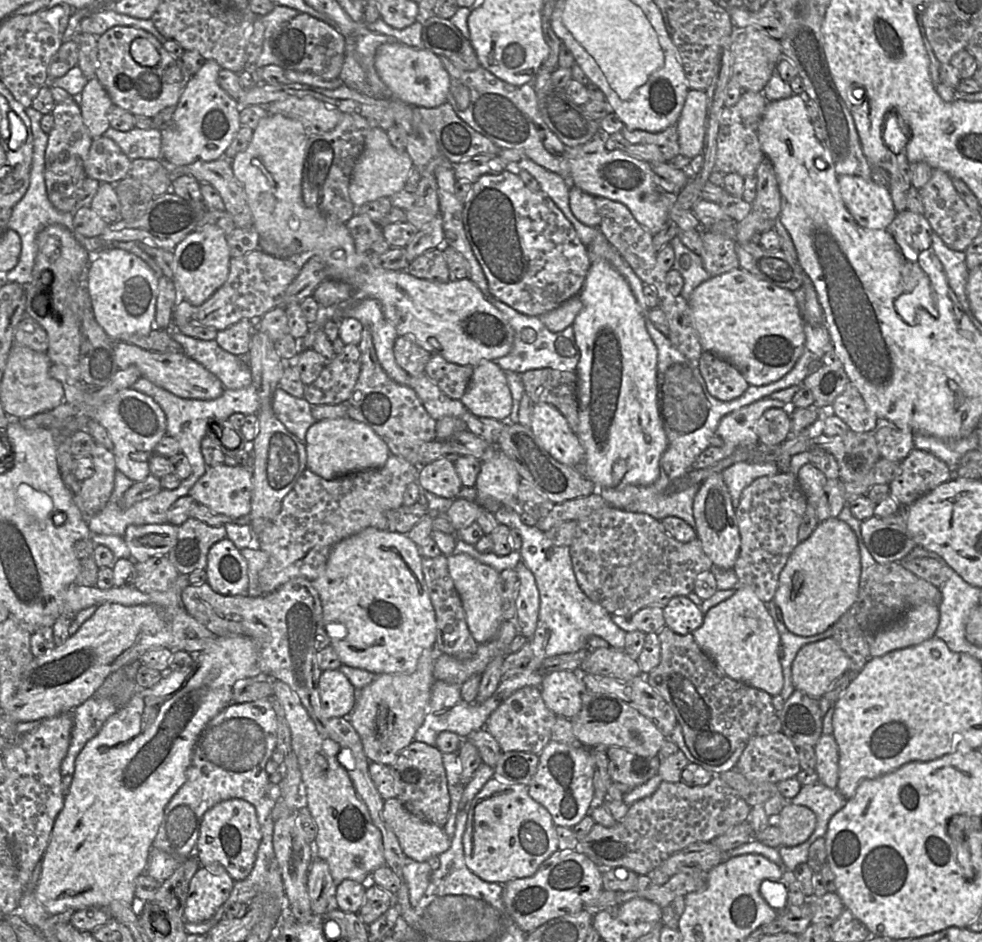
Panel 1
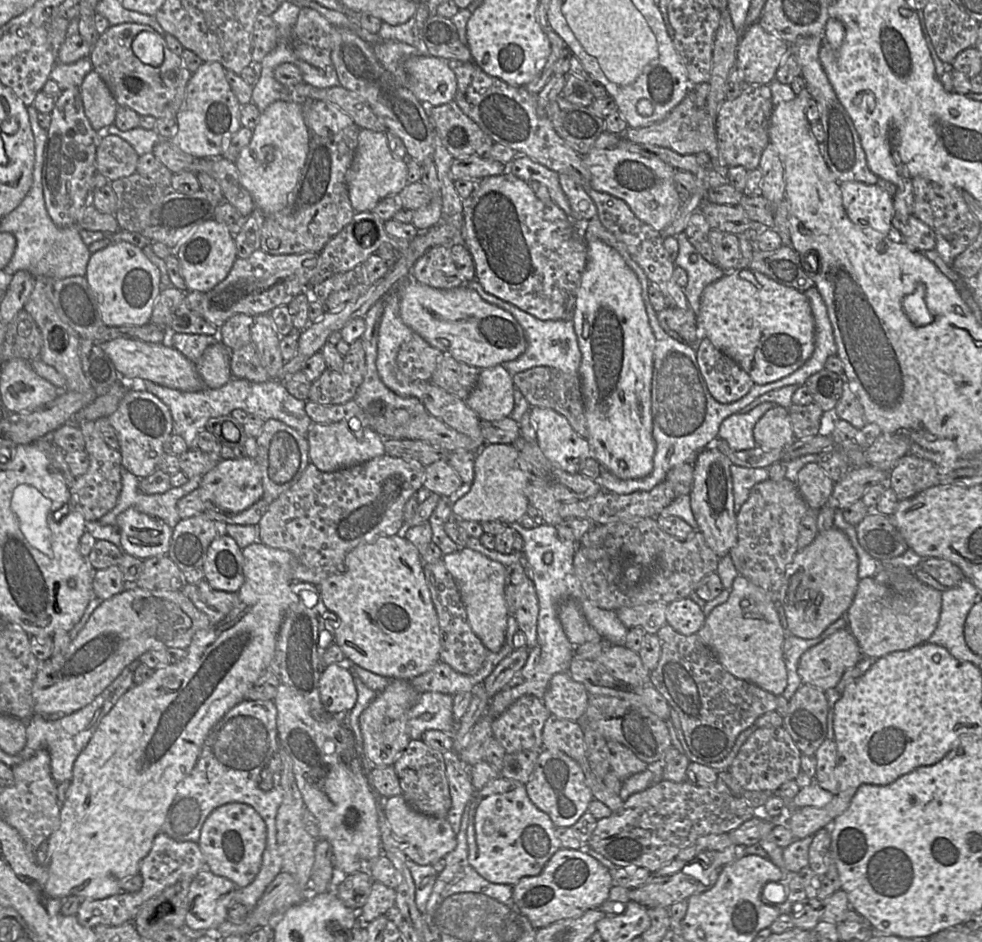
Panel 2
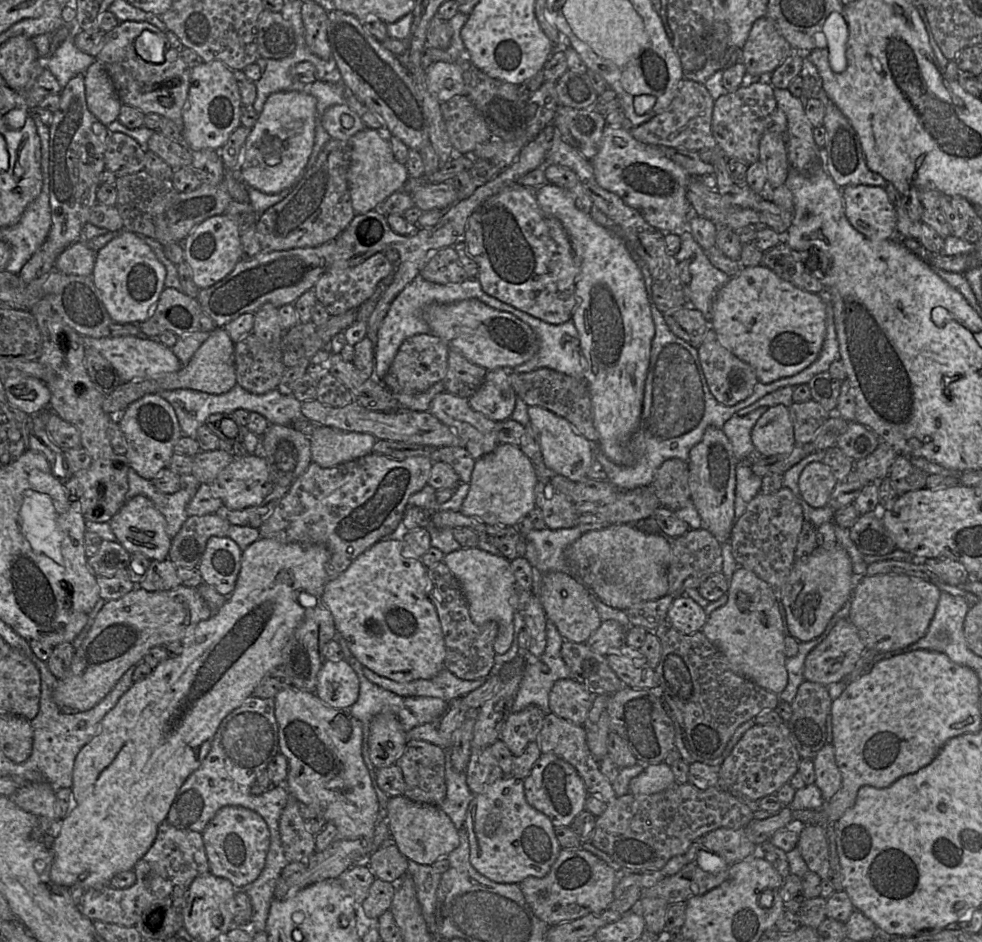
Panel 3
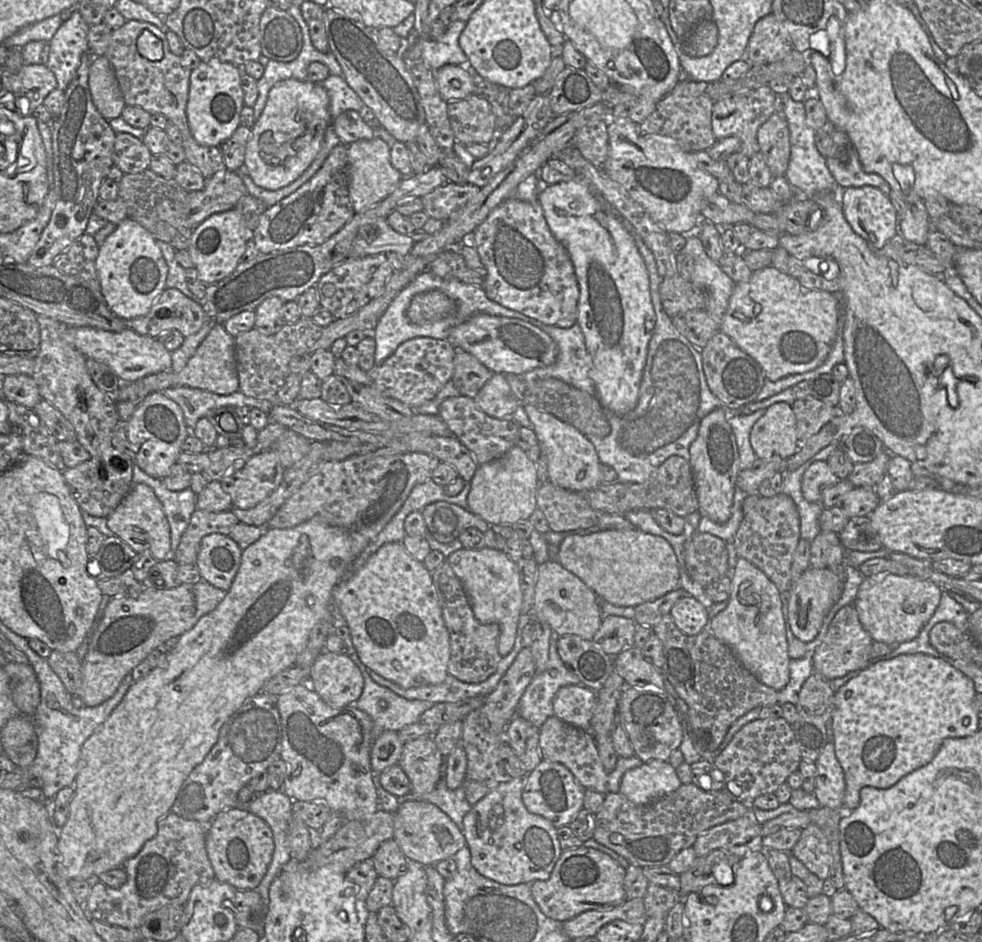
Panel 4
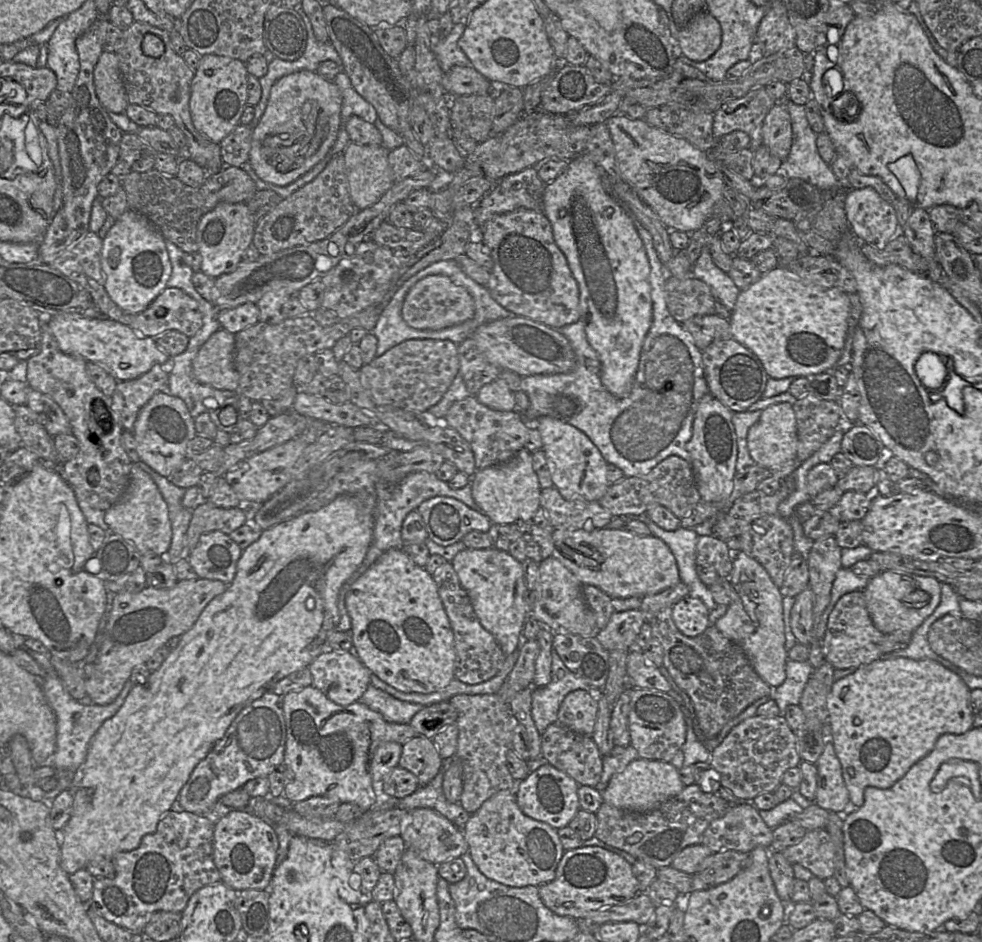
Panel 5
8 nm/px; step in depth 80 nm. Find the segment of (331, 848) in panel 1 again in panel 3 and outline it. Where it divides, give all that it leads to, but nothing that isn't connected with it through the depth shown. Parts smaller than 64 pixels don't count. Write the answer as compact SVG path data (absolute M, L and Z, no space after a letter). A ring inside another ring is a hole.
M287 686L282 689L275 697L275 717L279 728L279 746L280 752L284 755L288 761L288 777L285 782L289 794L294 796L299 802L318 810L326 823L332 823L337 828L336 839L352 840L358 838L371 838L374 833L375 826L379 821L379 803L376 792L372 786L369 771L364 763L362 757L362 741L363 730L362 723L356 719L350 708L332 708L325 704L317 695L313 692L306 692L300 690L294 686Z

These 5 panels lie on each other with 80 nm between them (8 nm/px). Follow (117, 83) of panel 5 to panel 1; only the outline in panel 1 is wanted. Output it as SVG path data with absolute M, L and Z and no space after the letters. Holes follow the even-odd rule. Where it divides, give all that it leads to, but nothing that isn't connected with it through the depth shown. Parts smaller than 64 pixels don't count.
M97 77L87 81L80 94L79 105L91 137L101 137L110 127L108 113L113 103Z

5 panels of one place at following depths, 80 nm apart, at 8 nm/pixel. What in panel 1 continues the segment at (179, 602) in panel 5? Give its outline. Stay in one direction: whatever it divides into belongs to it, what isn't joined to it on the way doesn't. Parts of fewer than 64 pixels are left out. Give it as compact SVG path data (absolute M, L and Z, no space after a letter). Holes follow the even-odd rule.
M103 604L64 644L55 646L44 656L35 657L28 664L12 698L12 709L3 713L20 723L71 712L91 698L110 674L140 659L147 651L174 648L189 653L201 652L216 637L191 617L183 606L171 626L165 621L163 610L153 605Z

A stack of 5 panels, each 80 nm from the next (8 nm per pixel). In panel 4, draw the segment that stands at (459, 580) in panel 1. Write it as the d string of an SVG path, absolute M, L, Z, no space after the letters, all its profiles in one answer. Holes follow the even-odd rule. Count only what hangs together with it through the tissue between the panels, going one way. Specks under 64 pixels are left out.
M463 547L451 553L446 561L462 583L475 618L481 624L498 624L498 651L502 657L506 656L515 643L523 599L517 564L505 552L488 547Z

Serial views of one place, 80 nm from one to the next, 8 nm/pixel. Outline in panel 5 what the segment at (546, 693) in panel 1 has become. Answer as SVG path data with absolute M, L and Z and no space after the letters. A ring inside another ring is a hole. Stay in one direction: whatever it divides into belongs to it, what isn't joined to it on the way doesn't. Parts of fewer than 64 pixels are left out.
M578 689L568 693L558 710L558 722L583 735L592 737L598 701L586 690Z

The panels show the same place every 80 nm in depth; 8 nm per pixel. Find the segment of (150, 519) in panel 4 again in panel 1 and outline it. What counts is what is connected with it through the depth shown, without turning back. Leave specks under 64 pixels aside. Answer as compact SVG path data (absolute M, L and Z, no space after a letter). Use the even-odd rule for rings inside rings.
M165 524L129 525L123 539L135 562L167 556L176 543L178 526Z

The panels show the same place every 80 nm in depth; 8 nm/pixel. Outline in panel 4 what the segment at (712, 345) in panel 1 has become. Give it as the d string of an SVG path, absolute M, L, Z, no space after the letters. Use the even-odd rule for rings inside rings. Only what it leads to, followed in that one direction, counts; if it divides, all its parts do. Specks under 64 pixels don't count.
M770 265L763 269L753 271L748 281L735 284L733 293L729 299L728 308L720 323L720 332L727 334L741 350L757 361L761 366L766 379L777 381L787 375L813 370L825 361L836 338L837 323L839 319L839 305L839 300L833 293L819 289L806 288L802 286L797 279L784 274L777 268Z

